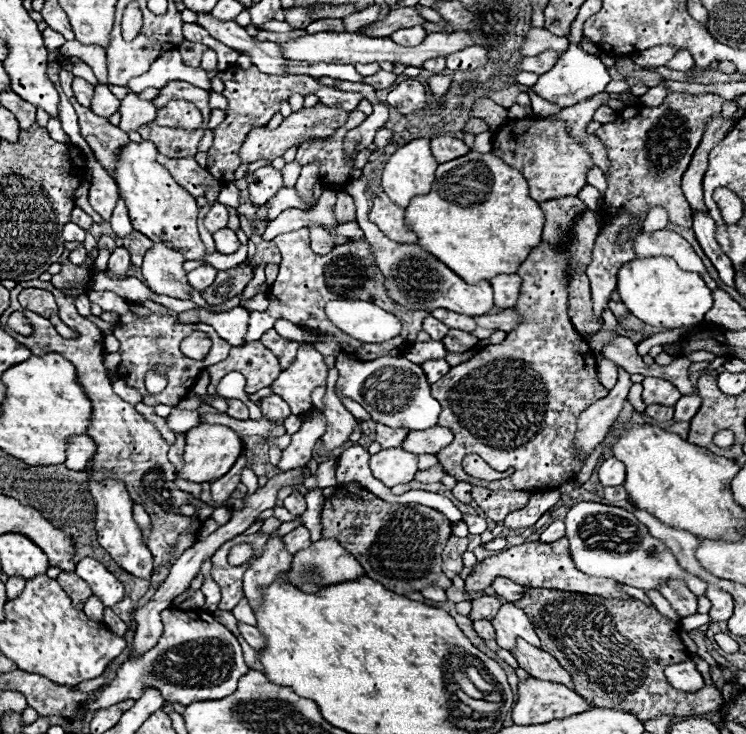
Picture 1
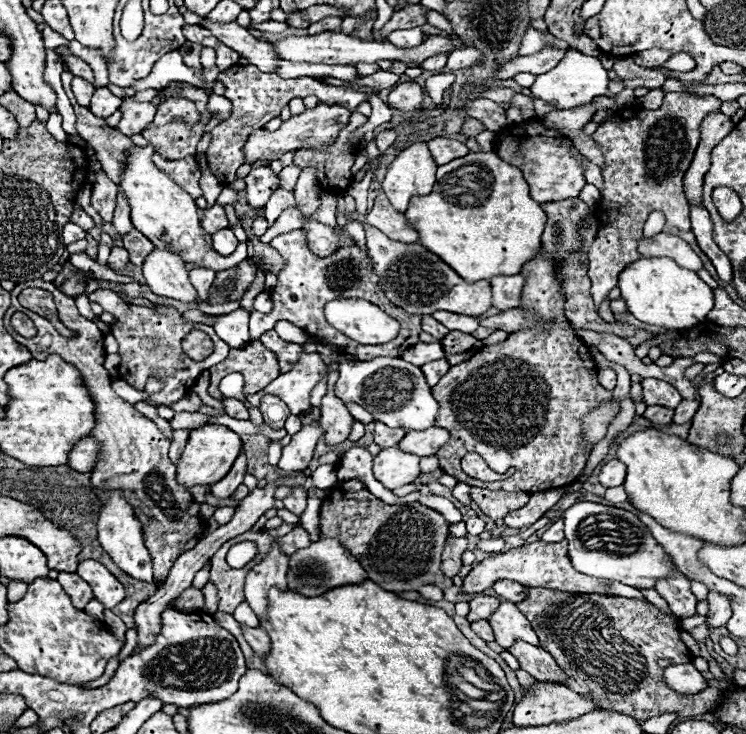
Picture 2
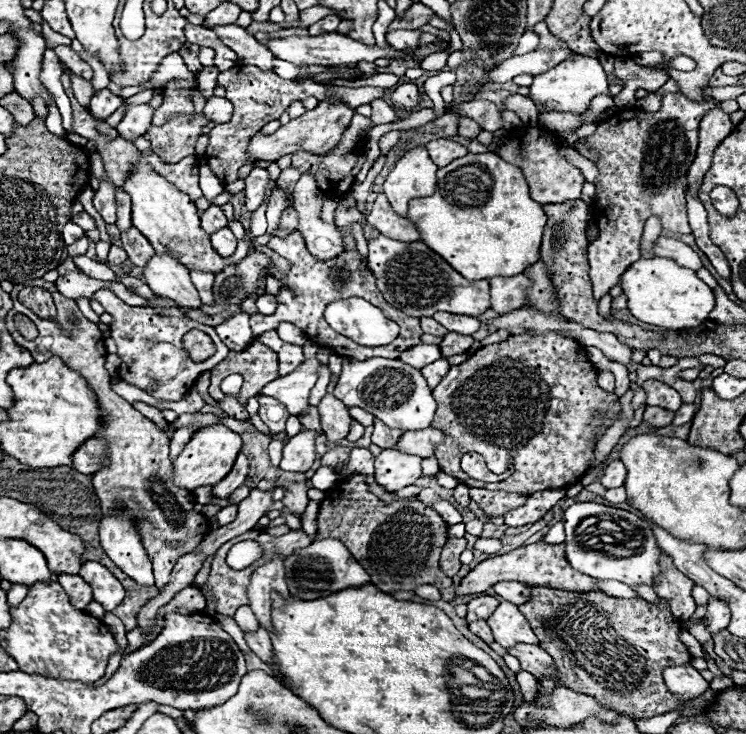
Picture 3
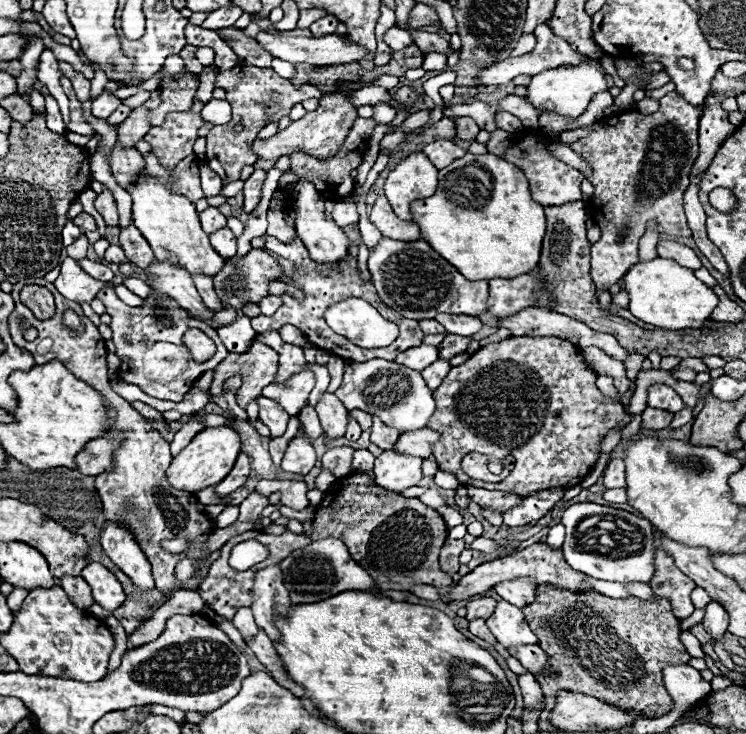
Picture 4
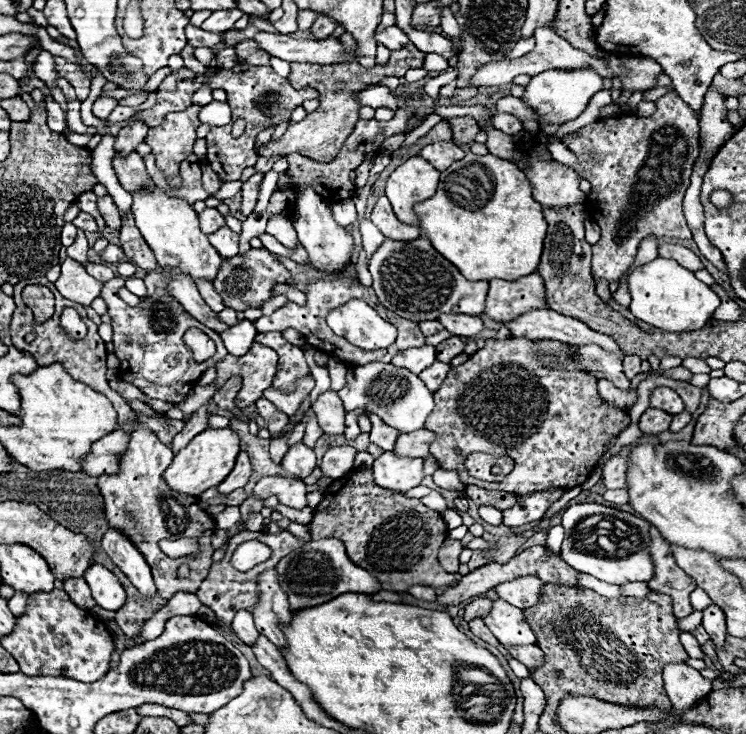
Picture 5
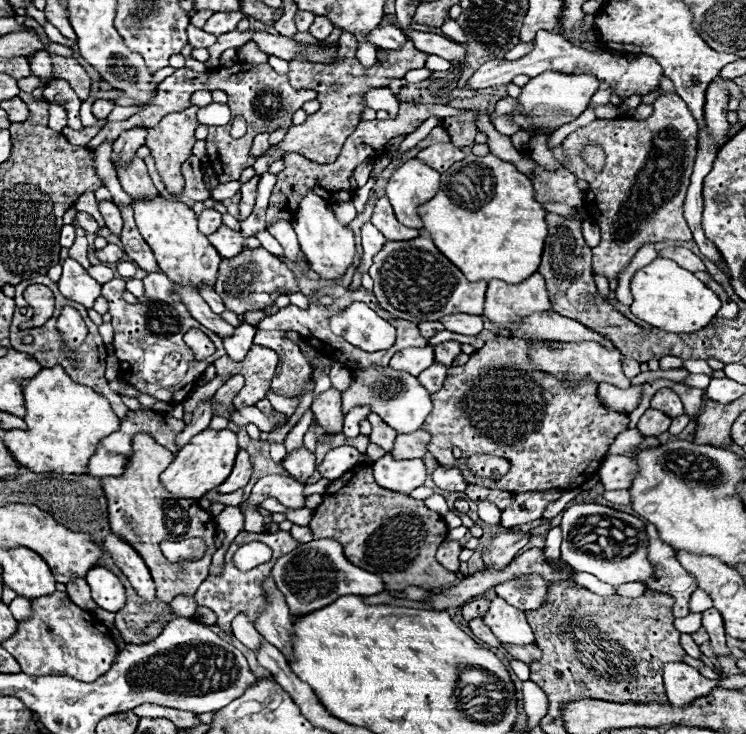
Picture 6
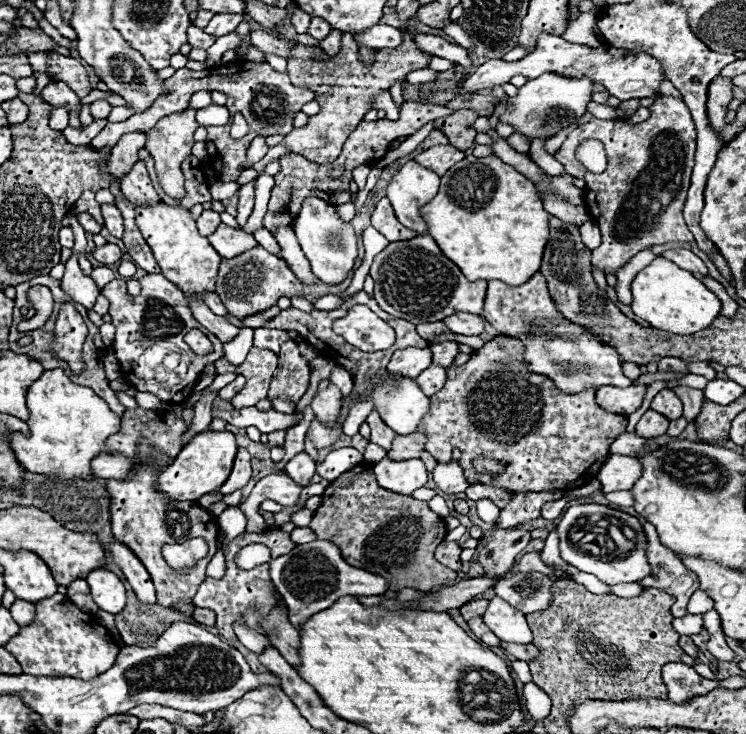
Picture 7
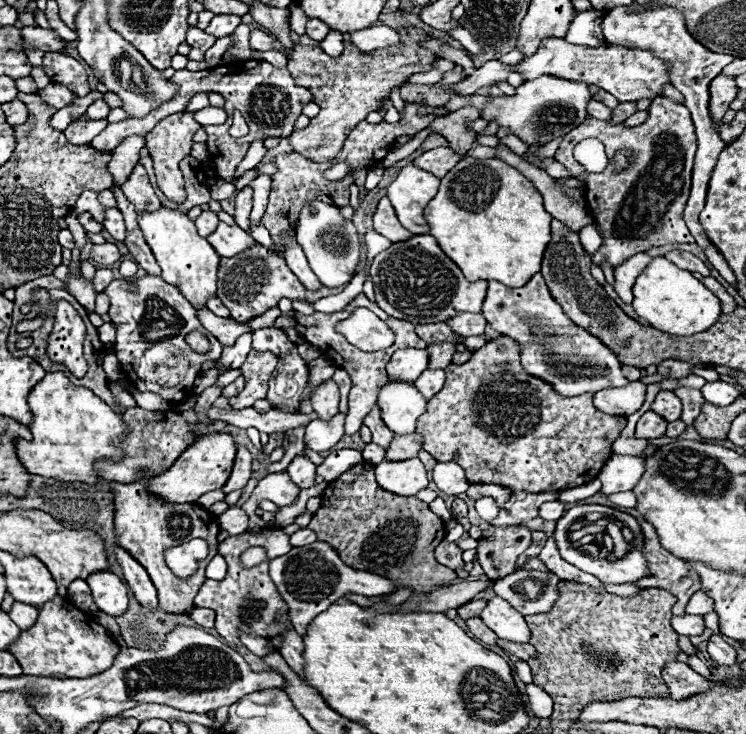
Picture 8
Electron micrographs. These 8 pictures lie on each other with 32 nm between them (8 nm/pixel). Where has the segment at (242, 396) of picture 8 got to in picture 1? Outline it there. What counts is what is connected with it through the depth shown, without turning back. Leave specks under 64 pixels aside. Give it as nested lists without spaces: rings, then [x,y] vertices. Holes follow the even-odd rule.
[[[258,340],[254,344],[234,346],[226,360],[208,366],[206,370],[210,372],[208,394],[212,396],[216,396],[216,386],[228,372],[242,372],[246,376],[246,388],[244,388],[246,394],[254,394],[270,386],[282,372],[278,358]]]

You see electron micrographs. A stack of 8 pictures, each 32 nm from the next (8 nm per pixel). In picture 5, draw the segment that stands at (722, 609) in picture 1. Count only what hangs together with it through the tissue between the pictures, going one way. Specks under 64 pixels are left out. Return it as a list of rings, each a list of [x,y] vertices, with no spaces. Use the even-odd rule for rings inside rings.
[[[716,606],[706,608],[704,618],[702,618],[702,626],[710,634],[714,648],[724,650],[724,636],[726,636],[726,616],[724,616],[724,612]]]

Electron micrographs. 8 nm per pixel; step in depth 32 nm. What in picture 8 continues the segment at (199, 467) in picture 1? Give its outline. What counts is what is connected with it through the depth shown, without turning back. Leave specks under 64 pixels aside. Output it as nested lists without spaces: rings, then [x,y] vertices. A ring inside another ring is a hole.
[[[220,432],[200,436],[186,452],[182,452],[182,456],[174,462],[170,470],[150,480],[148,492],[152,496],[158,496],[158,500],[166,500],[174,504],[196,502],[202,494],[218,490],[222,488],[222,484],[226,484],[226,480],[230,478],[232,466],[234,466],[234,456],[236,456],[236,444],[232,436],[220,434]]]

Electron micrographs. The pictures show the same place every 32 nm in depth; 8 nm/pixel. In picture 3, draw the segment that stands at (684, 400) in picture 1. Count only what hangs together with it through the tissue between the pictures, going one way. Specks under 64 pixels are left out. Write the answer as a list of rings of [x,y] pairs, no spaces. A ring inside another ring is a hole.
[[[682,404],[682,408],[674,416],[672,426],[682,426],[682,424],[690,422],[694,418],[694,412],[696,412],[696,404]]]

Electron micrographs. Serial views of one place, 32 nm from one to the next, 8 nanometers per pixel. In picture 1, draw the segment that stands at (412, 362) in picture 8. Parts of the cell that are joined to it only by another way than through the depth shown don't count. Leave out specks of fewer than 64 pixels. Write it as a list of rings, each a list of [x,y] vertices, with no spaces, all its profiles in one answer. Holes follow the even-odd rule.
[[[438,340],[416,342],[412,348],[408,348],[404,352],[404,358],[408,358],[414,364],[424,364],[426,360],[436,360],[436,358],[444,358],[444,356],[446,356],[444,344]]]

